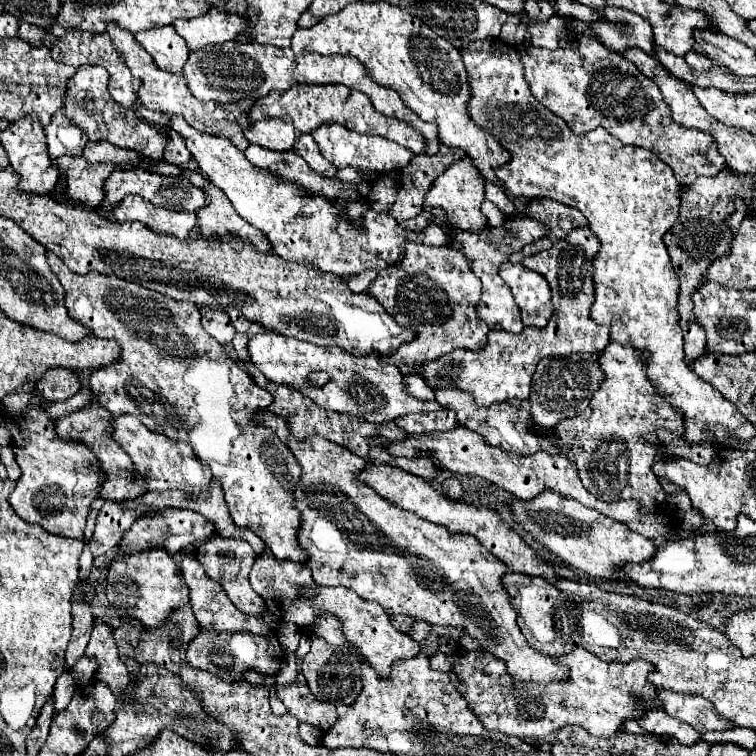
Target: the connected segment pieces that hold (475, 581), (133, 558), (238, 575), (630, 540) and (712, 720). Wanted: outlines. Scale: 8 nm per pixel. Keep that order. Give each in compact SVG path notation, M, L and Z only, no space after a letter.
M263 411L257 421L265 421L277 437L291 449L295 459L299 461L303 475L303 493L295 493L295 507L303 513L303 521L299 527L299 545L309 553L307 567L311 569L313 581L321 587L347 587L353 589L361 599L379 603L389 617L393 615L409 615L413 619L423 619L433 625L449 625L469 633L475 641L479 641L479 653L491 653L495 659L505 661L509 675L513 681L535 681L535 683L551 683L551 681L567 681L569 669L559 665L555 657L543 657L539 651L531 649L525 641L523 633L517 627L517 613L511 607L511 597L503 587L501 577L507 573L507 565L491 555L475 537L447 533L441 525L429 525L415 513L399 511L389 501L383 501L375 489L363 485L355 477L355 469L363 465L365 459L353 455L351 451L335 445L323 437L311 437L307 441L295 441L291 433L287 433L287 425L279 421L279 417L271 417L271 413Z
M163 547L151 549L144 553L133 553L125 557L117 557L107 567L107 585L105 595L113 607L123 609L129 617L141 621L145 627L157 627L169 611L181 605L189 605L187 585L183 585L183 577L171 555Z
M219 535L211 537L209 541L205 541L199 551L197 551L197 559L201 561L201 565L205 567L207 575L215 581L219 581L227 593L227 597L231 599L231 603L237 605L239 611L247 613L247 615L259 615L263 613L263 599L251 589L249 585L249 571L253 567L255 561L255 551L251 549L251 545L247 545L247 541L239 541L239 539L223 539Z
M541 493L535 501L513 501L515 521L523 525L545 549L561 557L571 567L585 571L591 577L607 581L627 581L623 567L625 563L643 563L655 553L655 543L631 529L623 527L619 521L605 517L597 509L579 505L577 501L567 501L557 493Z
M663 691L663 701L667 701L667 709L665 713L681 719L685 723L689 723L693 729L697 729L699 733L705 731L727 731L733 729L735 723L731 723L729 719L725 719L723 715L719 715L711 701L707 701L705 697L699 695L677 695L671 691Z

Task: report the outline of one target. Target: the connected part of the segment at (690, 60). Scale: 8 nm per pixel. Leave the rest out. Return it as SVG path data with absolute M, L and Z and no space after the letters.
M689 51L685 55L685 61L689 67L693 67L695 70L705 70L709 69L712 65L711 59L702 53L695 53L695 51Z

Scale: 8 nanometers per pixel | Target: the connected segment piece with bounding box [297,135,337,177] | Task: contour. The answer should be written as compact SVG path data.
M299 135L297 139L297 153L323 177L335 177L337 169L319 153L317 143L313 141L311 135Z

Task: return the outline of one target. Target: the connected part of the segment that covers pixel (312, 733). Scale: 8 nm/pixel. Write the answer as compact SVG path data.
M301 723L301 725L299 725L299 733L301 739L311 746L316 746L322 738L322 731L320 729L313 729L313 727L307 725L307 723Z

